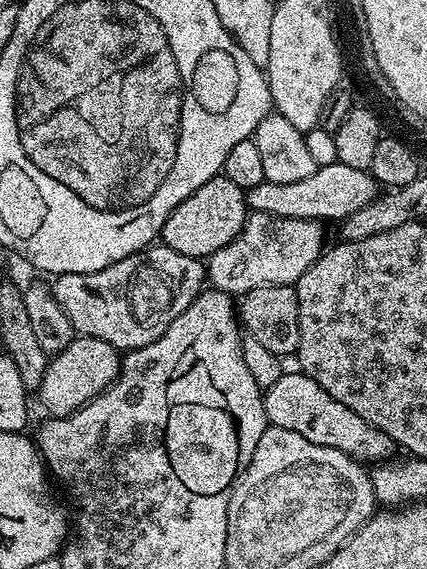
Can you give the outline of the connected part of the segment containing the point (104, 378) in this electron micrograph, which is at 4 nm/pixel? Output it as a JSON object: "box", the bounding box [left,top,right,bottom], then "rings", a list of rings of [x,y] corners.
{"box":[37,336,120,418],"rings":[[[75,336],[64,351],[48,361],[45,380],[41,380],[37,391],[40,404],[48,410],[46,413],[50,417],[68,418],[115,383],[120,361],[120,351],[113,344],[96,338]]]}

